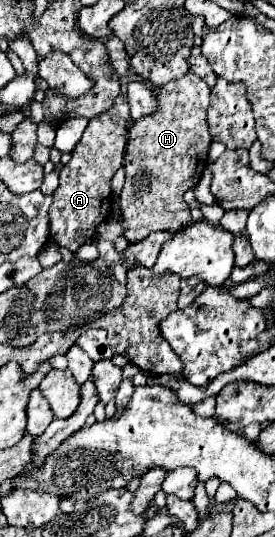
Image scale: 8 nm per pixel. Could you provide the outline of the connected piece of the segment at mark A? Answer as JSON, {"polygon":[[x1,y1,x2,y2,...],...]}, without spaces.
{"polygon":[[118,95,114,105,104,111,102,115,96,115,94,119,90,119,88,127,84,129,82,139,78,141,78,145,72,151,72,159,62,167,60,171,60,185,58,189,52,193,54,201,50,205,50,235,54,237,54,241,70,251,80,249,82,245,88,245,94,241,94,233,96,227,108,217,110,213,110,179,112,175,122,167,122,157,124,157,124,145,126,145,126,123,130,121,130,107,128,107,128,99,126,95]]}

